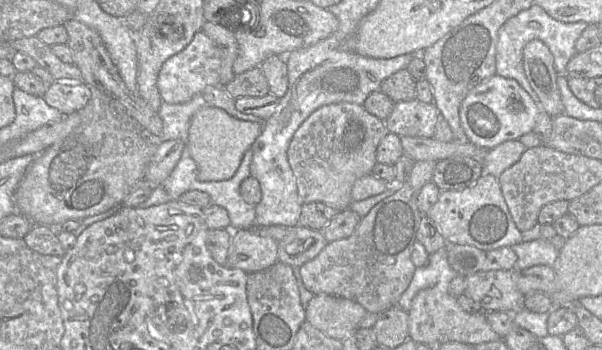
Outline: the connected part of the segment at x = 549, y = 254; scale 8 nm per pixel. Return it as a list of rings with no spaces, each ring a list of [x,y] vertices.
[[[538,239],[521,242],[511,247],[517,255],[513,271],[522,271],[533,266],[548,266],[555,268],[559,250],[548,240]]]

